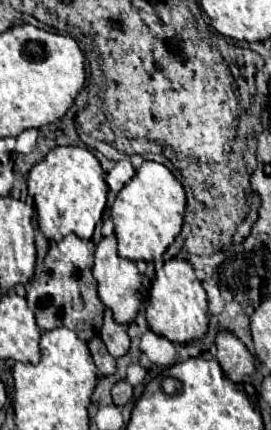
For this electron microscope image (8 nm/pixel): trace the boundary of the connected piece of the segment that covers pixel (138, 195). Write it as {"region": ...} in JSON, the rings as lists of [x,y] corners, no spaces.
{"region":[[[144,161],[132,181],[118,193],[112,205],[114,233],[118,239],[118,255],[130,261],[158,261],[168,245],[178,237],[182,229],[182,217],[186,209],[186,193],[182,183],[156,161]]]}

